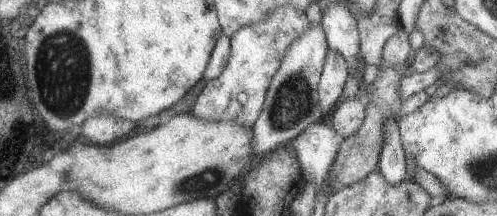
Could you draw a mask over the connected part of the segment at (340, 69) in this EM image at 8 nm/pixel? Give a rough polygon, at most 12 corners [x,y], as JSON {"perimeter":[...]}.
{"perimeter":[[327,51],[317,86],[327,117],[342,99],[348,68],[342,55]]}

